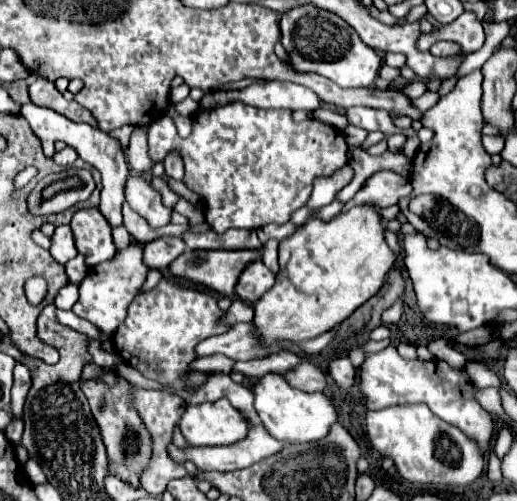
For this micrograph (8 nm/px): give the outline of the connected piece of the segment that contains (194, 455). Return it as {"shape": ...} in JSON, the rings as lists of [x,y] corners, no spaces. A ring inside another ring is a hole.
{"shape":[[[259,424],[249,430],[249,434],[231,446],[209,446],[209,448],[177,448],[175,444],[167,446],[169,456],[177,464],[193,462],[201,470],[217,470],[229,472],[247,468],[283,448],[283,442],[273,440],[271,434]]]}

